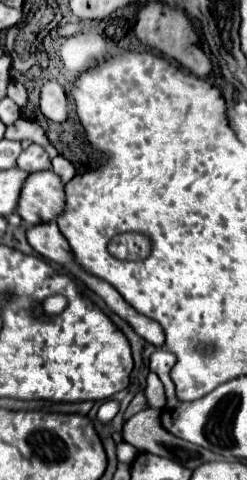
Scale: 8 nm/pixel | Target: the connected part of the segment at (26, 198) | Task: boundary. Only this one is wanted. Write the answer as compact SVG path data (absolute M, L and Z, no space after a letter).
M54 171L32 173L22 189L18 213L28 227L54 221L66 209L64 183Z

